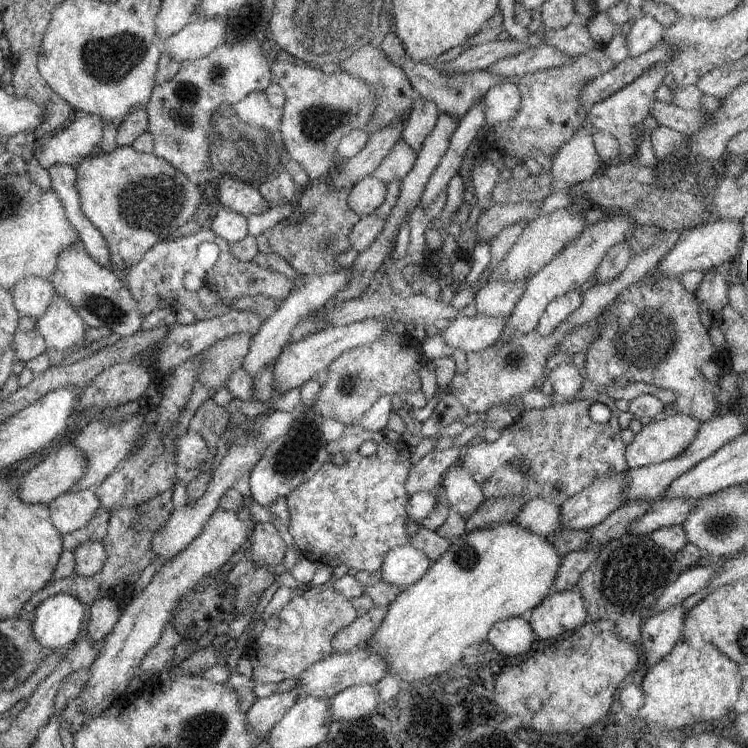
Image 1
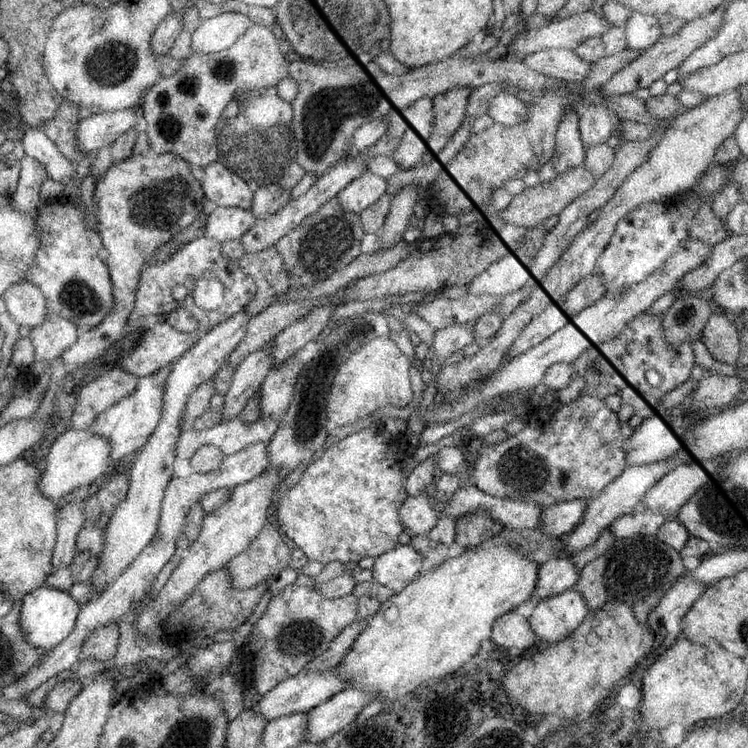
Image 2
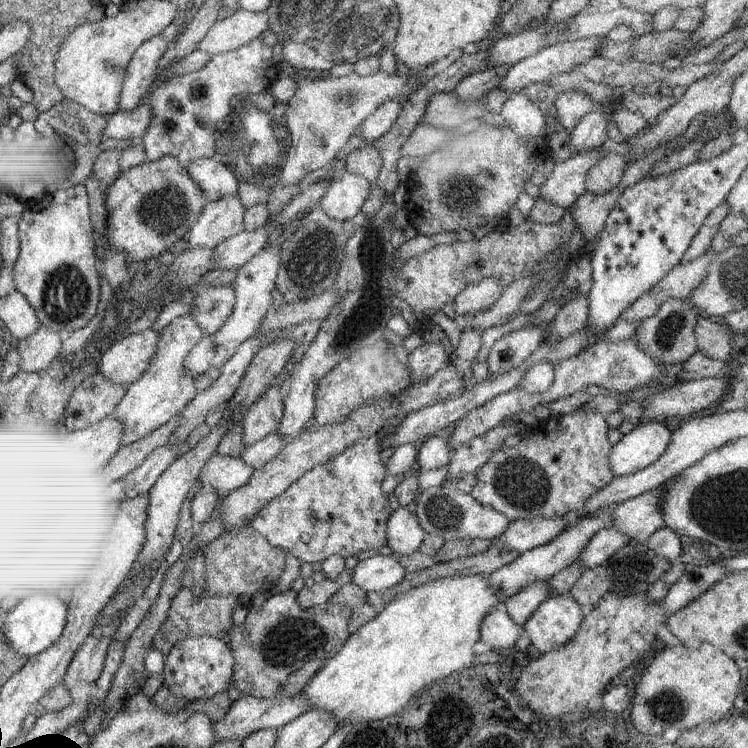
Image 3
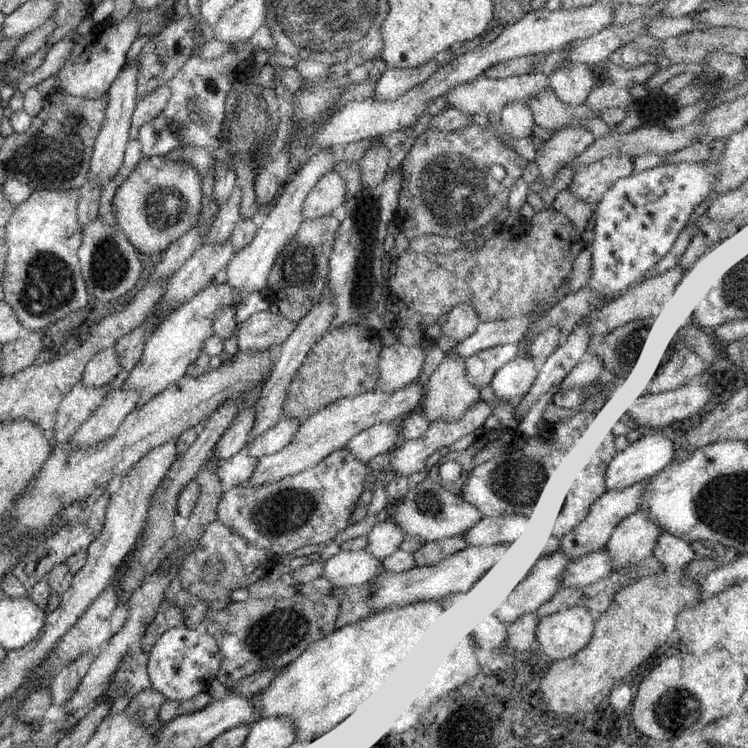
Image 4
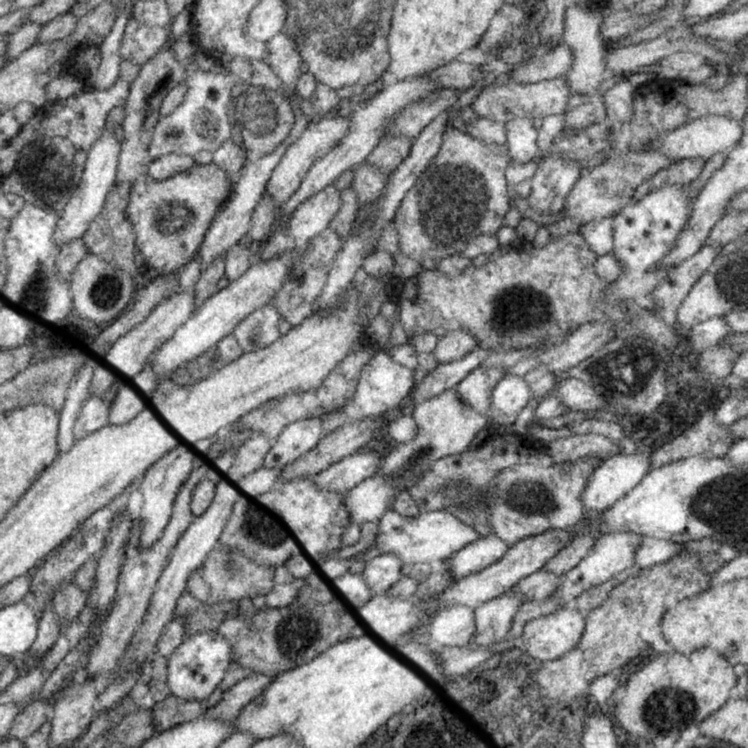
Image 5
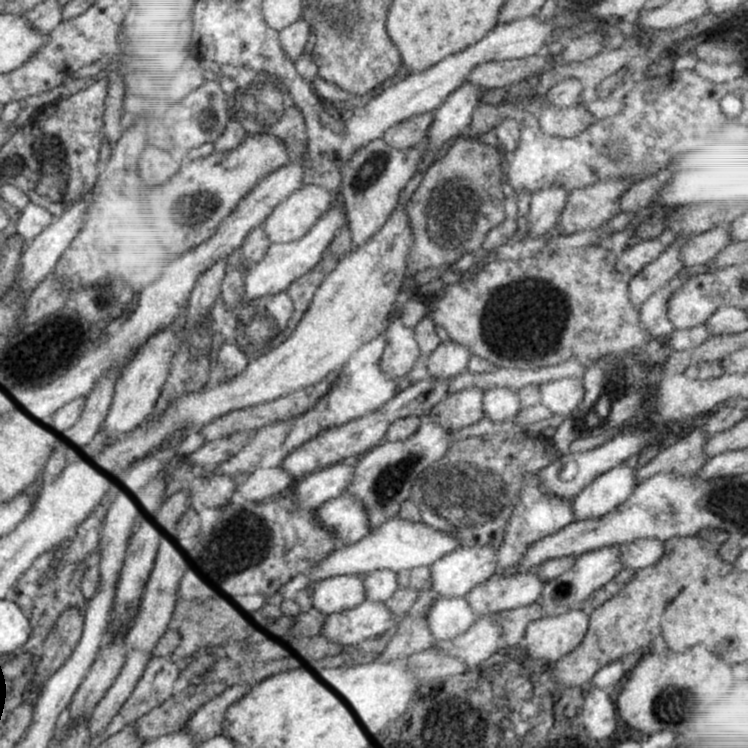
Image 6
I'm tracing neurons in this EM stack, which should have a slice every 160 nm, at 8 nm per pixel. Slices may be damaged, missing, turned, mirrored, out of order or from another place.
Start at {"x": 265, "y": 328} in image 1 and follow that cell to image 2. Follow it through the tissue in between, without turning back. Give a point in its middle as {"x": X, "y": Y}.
{"x": 249, "y": 373}

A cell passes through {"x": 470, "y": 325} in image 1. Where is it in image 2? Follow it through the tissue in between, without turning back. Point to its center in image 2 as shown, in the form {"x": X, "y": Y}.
{"x": 453, "y": 339}

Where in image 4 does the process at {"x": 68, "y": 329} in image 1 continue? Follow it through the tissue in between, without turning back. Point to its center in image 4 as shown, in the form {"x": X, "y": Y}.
{"x": 15, "y": 357}

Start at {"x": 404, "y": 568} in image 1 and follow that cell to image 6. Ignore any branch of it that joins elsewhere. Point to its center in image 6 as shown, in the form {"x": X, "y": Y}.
{"x": 343, "y": 593}

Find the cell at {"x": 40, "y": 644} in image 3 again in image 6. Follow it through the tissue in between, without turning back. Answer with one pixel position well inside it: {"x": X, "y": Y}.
{"x": 1, "y": 628}

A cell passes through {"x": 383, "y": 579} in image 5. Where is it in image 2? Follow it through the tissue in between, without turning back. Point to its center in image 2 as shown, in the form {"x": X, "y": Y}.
{"x": 417, "y": 515}

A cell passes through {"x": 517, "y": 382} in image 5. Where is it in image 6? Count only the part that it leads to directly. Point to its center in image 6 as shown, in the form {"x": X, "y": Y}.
{"x": 501, "y": 405}

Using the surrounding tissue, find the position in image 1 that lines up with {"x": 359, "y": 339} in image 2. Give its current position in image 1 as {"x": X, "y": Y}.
{"x": 356, "y": 342}

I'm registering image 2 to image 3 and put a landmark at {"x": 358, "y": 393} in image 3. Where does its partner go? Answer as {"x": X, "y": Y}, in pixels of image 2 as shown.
{"x": 361, "y": 390}

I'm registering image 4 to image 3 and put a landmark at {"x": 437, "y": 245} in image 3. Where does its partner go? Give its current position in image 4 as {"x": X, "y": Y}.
{"x": 433, "y": 241}

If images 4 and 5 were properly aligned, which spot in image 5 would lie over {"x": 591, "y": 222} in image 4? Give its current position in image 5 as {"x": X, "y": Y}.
{"x": 595, "y": 229}

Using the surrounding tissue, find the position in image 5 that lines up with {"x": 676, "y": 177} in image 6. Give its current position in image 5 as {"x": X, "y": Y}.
{"x": 677, "y": 177}

